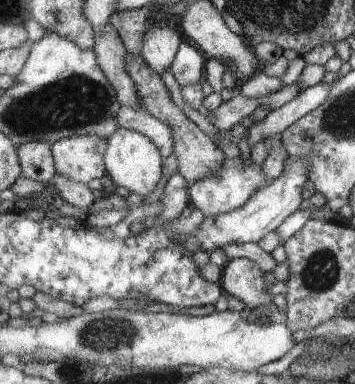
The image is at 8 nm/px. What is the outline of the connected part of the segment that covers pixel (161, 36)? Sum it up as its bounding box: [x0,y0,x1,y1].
[142,24,185,74]

